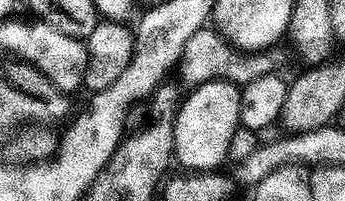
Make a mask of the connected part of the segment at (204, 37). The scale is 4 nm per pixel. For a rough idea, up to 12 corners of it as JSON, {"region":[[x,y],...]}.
{"region":[[216,27],[191,34],[179,71],[189,86],[238,86],[282,71],[281,46],[243,52]]}

